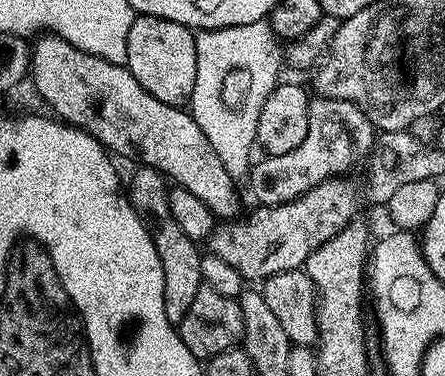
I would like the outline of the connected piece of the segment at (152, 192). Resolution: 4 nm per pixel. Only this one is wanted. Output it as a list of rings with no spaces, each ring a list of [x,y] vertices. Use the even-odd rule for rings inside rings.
[[[144,164],[136,167],[138,170],[134,172],[130,178],[127,178],[127,193],[129,202],[135,208],[135,212],[145,222],[145,227],[153,236],[155,244],[155,252],[159,252],[159,264],[163,264],[163,312],[167,312],[167,320],[173,327],[180,327],[183,316],[187,316],[187,308],[191,308],[195,296],[203,288],[201,280],[201,259],[203,257],[198,243],[191,240],[191,236],[187,236],[187,232],[183,232],[183,228],[179,228],[179,223],[175,221],[175,216],[171,214],[171,204],[169,203],[170,183],[164,174],[160,174],[155,168]]]

